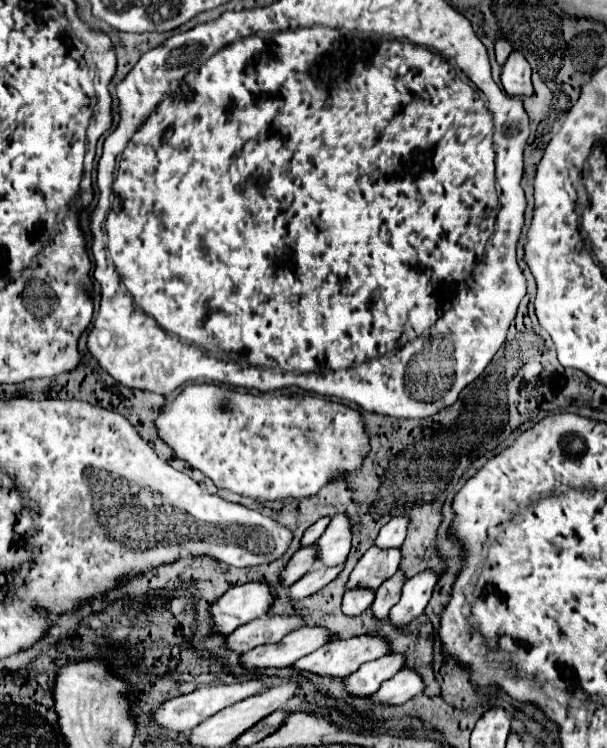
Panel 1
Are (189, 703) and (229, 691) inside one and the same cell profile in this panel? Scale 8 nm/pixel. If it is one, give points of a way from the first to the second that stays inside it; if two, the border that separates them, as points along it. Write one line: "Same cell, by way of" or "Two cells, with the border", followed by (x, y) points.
Same cell, by way of (208, 696)

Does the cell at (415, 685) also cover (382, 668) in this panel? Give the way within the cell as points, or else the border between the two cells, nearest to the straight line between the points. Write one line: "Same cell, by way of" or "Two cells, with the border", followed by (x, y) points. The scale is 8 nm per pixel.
Two cells, with the border (370, 698), (386, 680), (395, 676), (405, 667)

